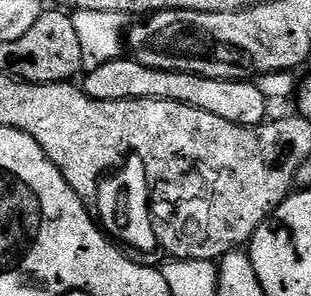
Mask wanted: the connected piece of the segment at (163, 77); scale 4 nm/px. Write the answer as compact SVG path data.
M119 58L91 72L88 81L89 94L97 100L179 100L182 104L208 110L208 114L216 114L216 118L224 118L233 124L242 125L243 128L257 128L268 116L268 97L259 90L257 83L246 80L213 80L191 72L165 72L137 64L132 58Z

